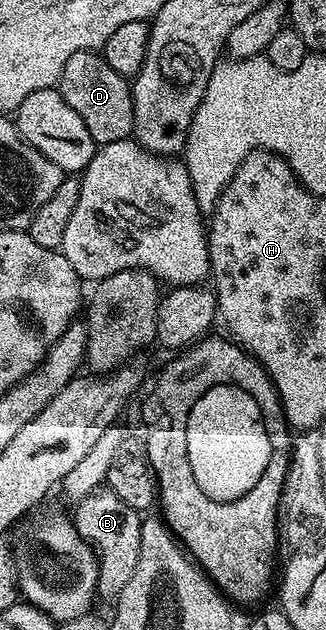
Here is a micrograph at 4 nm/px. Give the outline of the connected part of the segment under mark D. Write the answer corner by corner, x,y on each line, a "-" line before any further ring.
96,51
71,54
63,66
59,81
62,98
83,118
94,144
110,144
130,139
133,135
133,91
126,77
107,66
104,55

